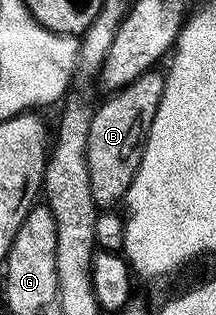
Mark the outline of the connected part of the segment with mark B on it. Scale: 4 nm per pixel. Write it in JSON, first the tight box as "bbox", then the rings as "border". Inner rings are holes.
{"bbox":[87,70,165,210],"border":[[[157,70],[144,72],[135,82],[112,93],[100,105],[94,107],[91,118],[91,134],[87,136],[87,170],[91,174],[93,201],[98,209],[109,210],[124,201],[129,187],[141,165],[145,153],[145,139],[151,130],[151,122],[163,98],[165,76]]]}

